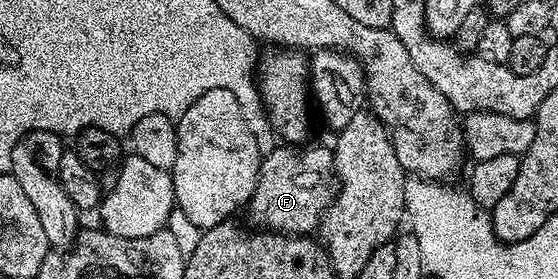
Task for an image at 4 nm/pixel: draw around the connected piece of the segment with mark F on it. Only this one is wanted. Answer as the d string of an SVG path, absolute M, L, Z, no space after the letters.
M277 146L272 152L266 153L259 162L259 177L257 178L257 186L254 194L251 195L249 203L246 205L245 212L251 215L251 220L256 229L266 230L268 232L281 232L285 236L303 236L316 231L319 219L323 217L323 213L327 211L327 205L333 199L333 181L335 175L335 153L330 147L327 148L307 148L308 146Z

